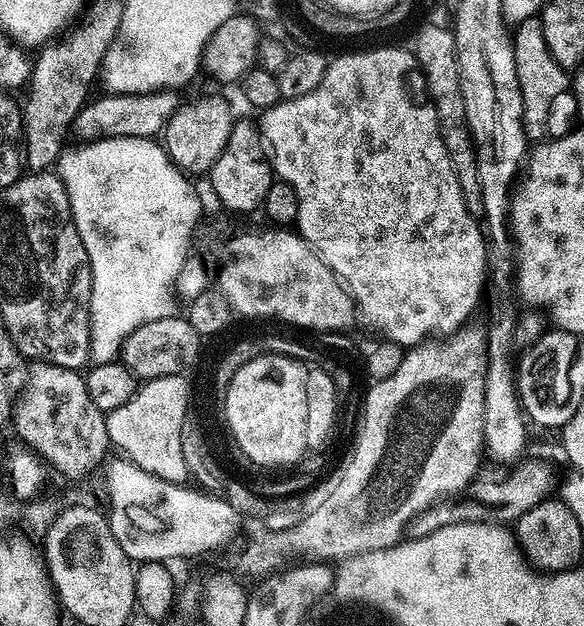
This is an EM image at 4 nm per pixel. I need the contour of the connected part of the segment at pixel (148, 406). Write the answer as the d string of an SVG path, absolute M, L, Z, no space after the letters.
M163 376L143 381L128 401L107 413L108 438L113 449L121 448L123 455L142 470L154 474L171 484L183 485L190 473L182 456L180 417L184 409L184 383L175 376Z

